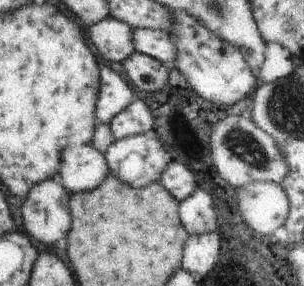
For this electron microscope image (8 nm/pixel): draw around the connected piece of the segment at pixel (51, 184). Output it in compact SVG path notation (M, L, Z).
M45 180L31 188L22 200L24 230L45 246L57 244L71 230L69 194L55 180Z

